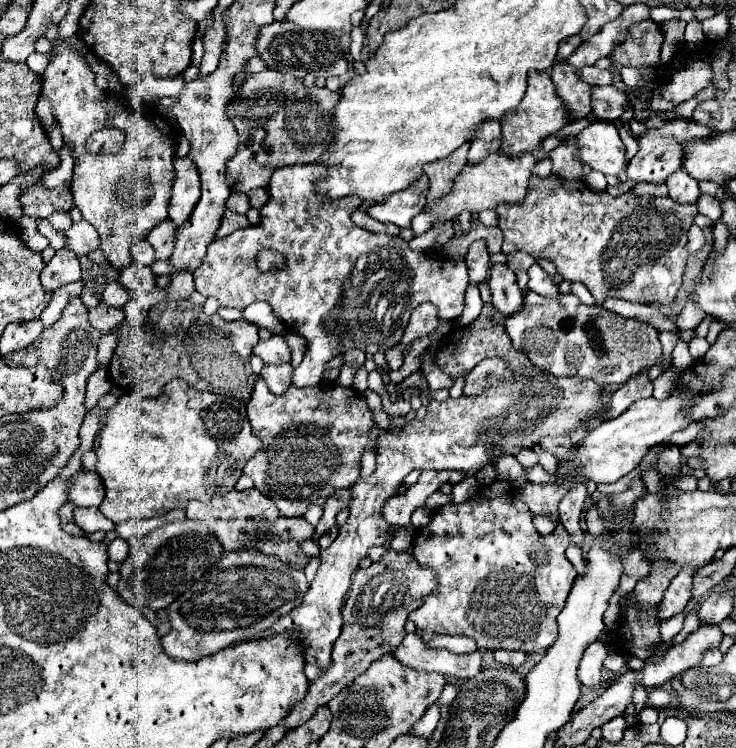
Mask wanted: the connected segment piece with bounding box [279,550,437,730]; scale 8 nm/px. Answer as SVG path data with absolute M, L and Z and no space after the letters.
M385 550L381 562L371 564L367 570L357 570L351 580L347 600L341 608L343 630L333 648L333 664L315 682L311 682L309 692L301 704L297 704L279 724L289 730L305 724L319 706L325 706L335 694L355 682L355 676L365 672L369 664L387 652L393 652L405 636L407 616L419 608L425 596L437 592L437 576L431 568L419 566L419 562L407 552Z

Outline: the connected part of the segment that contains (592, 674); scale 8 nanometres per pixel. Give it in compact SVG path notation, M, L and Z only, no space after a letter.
M593 642L587 646L581 664L579 664L579 682L591 690L601 688L601 668L603 668L603 658L607 656L607 646L601 642Z

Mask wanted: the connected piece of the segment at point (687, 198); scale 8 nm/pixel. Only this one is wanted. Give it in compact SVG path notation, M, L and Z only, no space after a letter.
M679 168L671 176L667 176L667 186L669 186L669 196L673 200L679 200L681 204L693 204L693 202L697 202L699 194L701 194L697 180L687 176L687 172L683 172L683 168Z

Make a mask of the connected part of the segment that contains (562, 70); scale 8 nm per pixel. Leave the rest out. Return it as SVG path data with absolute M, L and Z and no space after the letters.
M557 62L551 70L551 78L555 84L557 96L567 104L567 110L571 112L571 120L579 120L589 116L591 112L591 86L579 80L579 74L575 68L571 68L567 62Z

